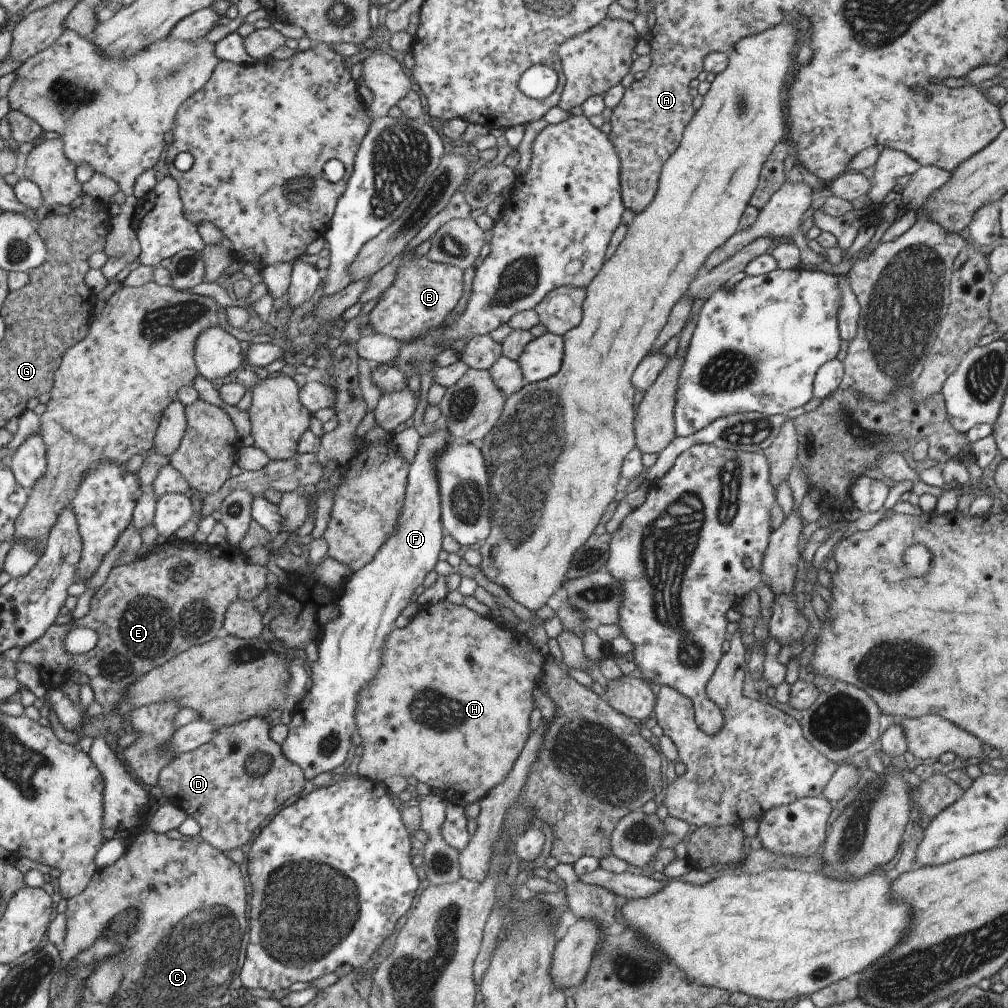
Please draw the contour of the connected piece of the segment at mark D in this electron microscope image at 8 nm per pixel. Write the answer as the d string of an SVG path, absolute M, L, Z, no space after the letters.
M255 716L224 725L215 730L209 742L178 755L159 770L157 788L173 806L197 822L199 837L221 852L249 842L303 788L301 768L283 758L280 745L269 738L267 721Z

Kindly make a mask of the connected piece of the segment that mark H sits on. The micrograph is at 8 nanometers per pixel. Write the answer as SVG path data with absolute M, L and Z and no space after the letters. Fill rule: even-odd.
M442 599L435 604L423 605L419 612L410 618L409 624L403 628L393 628L391 634L383 642L383 654L381 654L381 666L375 678L371 682L365 682L359 690L355 702L355 726L357 735L361 737L361 757L357 766L357 775L371 781L384 781L385 778L398 775L404 779L413 776L419 783L440 790L440 795L451 805L466 807L469 804L479 802L495 786L504 782L511 768L513 768L517 756L519 756L530 728L528 726L530 713L533 710L533 688L541 679L544 656L539 650L529 644L524 635L502 627L490 617L480 616L477 612L465 608L463 605L451 604Z

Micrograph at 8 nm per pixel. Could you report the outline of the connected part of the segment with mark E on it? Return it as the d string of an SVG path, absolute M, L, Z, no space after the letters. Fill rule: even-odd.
M175 540L163 543L163 551L157 556L136 558L133 562L113 567L109 577L105 578L102 586L93 594L89 602L87 614L79 620L73 619L73 624L82 628L95 630L98 640L92 650L83 654L67 654L63 650L63 636L68 625L52 625L39 641L25 646L20 654L20 661L37 666L41 672L41 680L57 678L59 664L67 672L76 671L89 678L89 687L93 690L94 702L104 709L116 708L123 702L123 692L137 678L147 674L157 666L163 666L169 659L175 658L177 652L188 650L191 646L201 646L211 638L216 638L217 631L222 627L222 620L229 604L237 598L252 600L261 594L266 584L268 570L263 566L249 563L238 549L230 549L226 544L210 547Z

